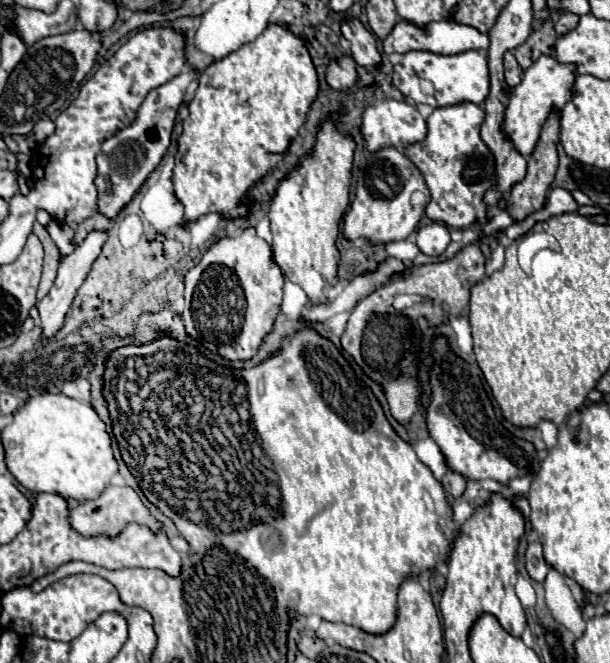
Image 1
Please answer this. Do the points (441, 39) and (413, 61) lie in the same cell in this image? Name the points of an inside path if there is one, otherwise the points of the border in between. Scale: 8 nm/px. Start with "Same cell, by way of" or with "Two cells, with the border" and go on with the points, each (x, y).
Two cells, with the border (405, 55), (411, 51), (428, 51), (443, 55), (459, 54), (462, 50), (465, 49), (486, 52)

